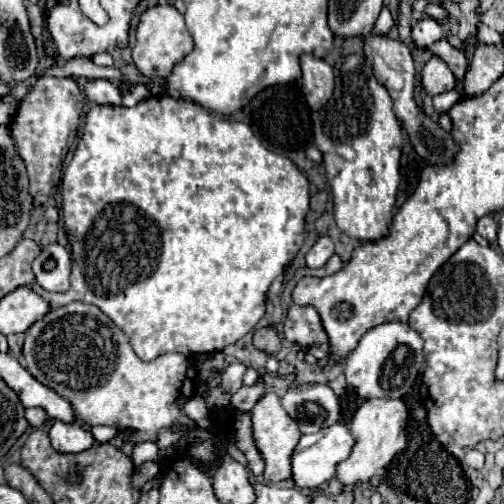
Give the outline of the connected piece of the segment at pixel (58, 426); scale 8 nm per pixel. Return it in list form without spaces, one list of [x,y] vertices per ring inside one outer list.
[[[56,420],[50,428],[50,440],[52,440],[52,448],[58,452],[66,452],[66,454],[76,454],[76,452],[84,452],[94,444],[92,434],[82,428],[78,422],[66,424],[62,420]]]

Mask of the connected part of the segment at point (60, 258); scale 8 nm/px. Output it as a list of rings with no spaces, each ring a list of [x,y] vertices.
[[[60,244],[46,246],[32,262],[36,282],[48,292],[66,292],[70,288],[70,250]]]

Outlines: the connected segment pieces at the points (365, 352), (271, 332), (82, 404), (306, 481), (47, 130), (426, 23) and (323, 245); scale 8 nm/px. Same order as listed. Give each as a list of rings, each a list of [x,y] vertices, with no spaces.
[[[386,322],[368,330],[356,350],[344,362],[346,382],[356,388],[362,398],[402,398],[414,384],[420,368],[424,366],[422,356],[424,340],[406,322]]]
[[[264,326],[264,328],[258,328],[254,332],[254,346],[258,350],[264,350],[266,354],[276,354],[280,350],[280,334],[274,326]]]
[[[72,302],[50,310],[28,328],[22,354],[28,372],[70,402],[76,418],[86,424],[134,430],[136,440],[156,440],[156,432],[174,422],[194,426],[180,412],[180,404],[188,400],[192,380],[198,376],[192,358],[160,354],[152,362],[140,360],[128,336],[92,304]]]
[[[334,424],[328,428],[318,430],[316,434],[306,434],[300,438],[294,454],[292,454],[292,480],[300,488],[318,488],[320,484],[328,482],[336,474],[336,466],[344,462],[352,448],[356,444],[356,438],[352,436],[350,428],[346,424]]]
[[[40,78],[34,88],[28,92],[24,100],[20,100],[16,116],[14,116],[14,138],[16,146],[20,150],[20,156],[28,168],[30,176],[30,190],[34,198],[34,206],[42,206],[52,196],[52,190],[60,182],[62,174],[62,162],[68,152],[62,152],[68,148],[70,142],[76,140],[78,120],[82,114],[82,102],[84,94],[78,88],[78,84],[72,78]]]
[[[424,18],[412,28],[412,42],[420,50],[428,50],[440,38],[442,38],[442,28],[434,18]]]
[[[322,236],[322,238],[310,248],[310,252],[306,254],[306,266],[308,266],[308,268],[322,268],[332,254],[334,254],[334,244],[332,244],[332,240],[330,240],[328,236]]]

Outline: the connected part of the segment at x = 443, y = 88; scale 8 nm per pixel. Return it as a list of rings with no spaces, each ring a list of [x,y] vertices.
[[[432,56],[430,62],[422,70],[422,86],[428,94],[436,96],[436,94],[454,90],[456,78],[454,78],[454,74],[450,74],[450,68],[442,58]]]

